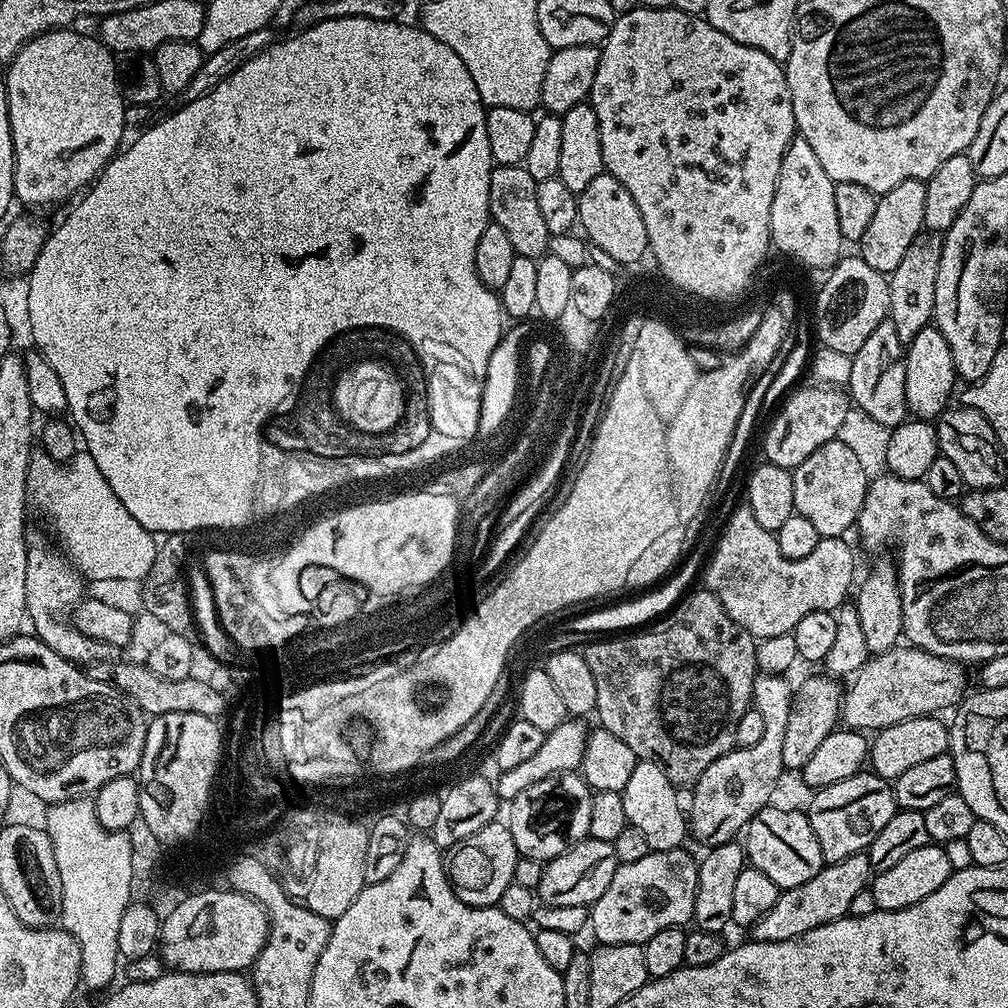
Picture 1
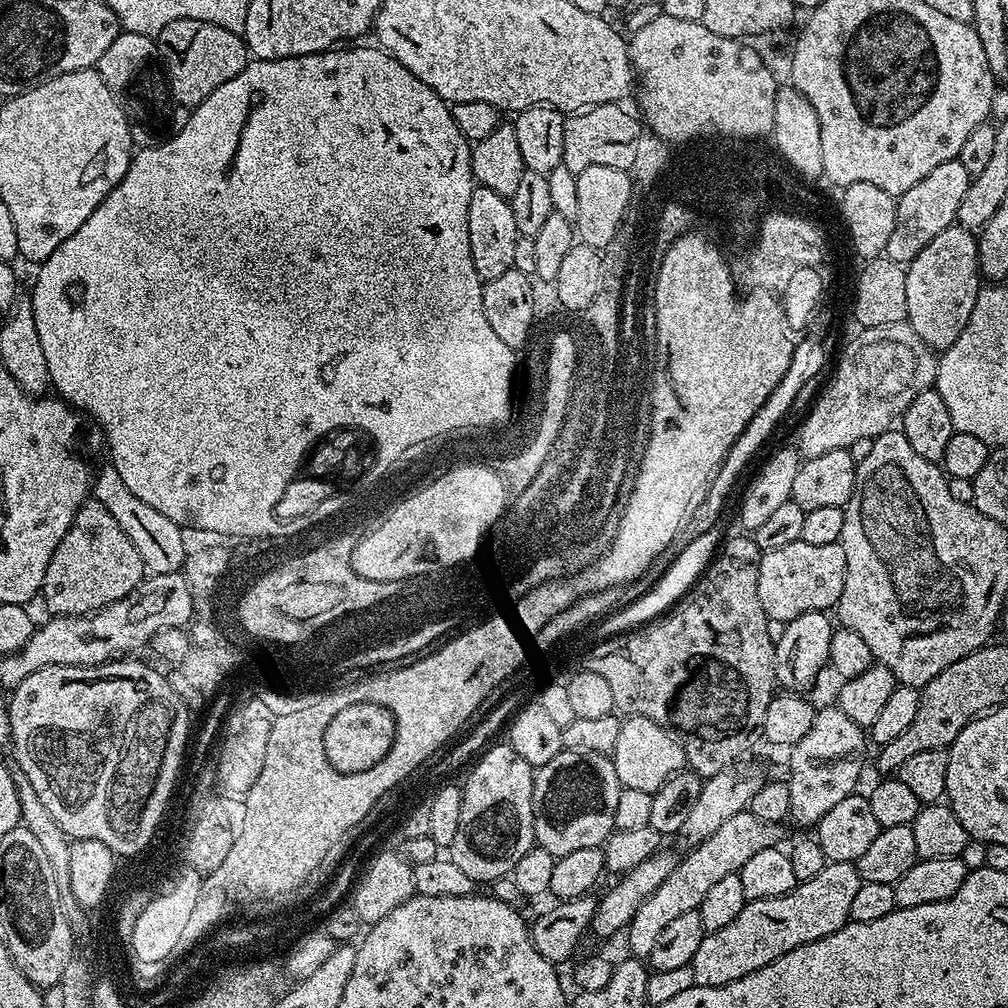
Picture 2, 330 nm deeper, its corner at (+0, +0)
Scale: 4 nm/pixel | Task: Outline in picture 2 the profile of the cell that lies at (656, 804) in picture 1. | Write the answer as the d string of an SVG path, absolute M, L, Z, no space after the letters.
M629 716L621 723L618 746L614 746L610 755L621 785L630 790L656 792L672 775L686 768L684 747L679 739L658 722L650 722L650 718L641 716Z

